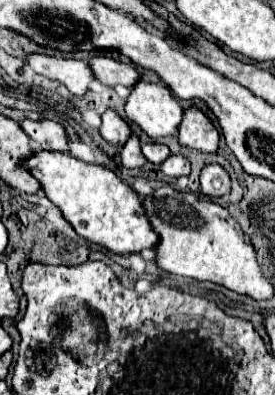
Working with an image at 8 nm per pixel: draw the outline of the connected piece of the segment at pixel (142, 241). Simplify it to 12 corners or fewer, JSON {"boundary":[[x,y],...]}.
{"boundary":[[34,151],[22,165],[80,237],[120,255],[158,243],[108,167]]}

